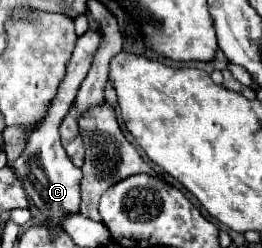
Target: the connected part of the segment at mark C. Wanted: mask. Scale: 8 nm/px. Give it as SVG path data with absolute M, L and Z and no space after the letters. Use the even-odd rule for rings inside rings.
M88 29L84 35L78 37L74 55L70 59L70 67L66 71L66 79L62 81L62 87L58 87L57 94L52 101L52 105L48 110L44 119L44 125L34 131L34 135L30 135L26 149L20 157L20 165L28 165L30 173L16 173L18 179L22 181L22 187L26 191L26 195L32 199L32 203L44 213L46 223L50 225L58 225L60 217L66 213L76 213L78 205L80 205L80 179L82 179L82 169L78 169L70 157L66 155L62 143L60 143L59 126L66 115L66 111L70 109L70 103L74 101L74 95L82 83L82 79L86 77L86 73L90 71L94 53L98 51L102 43L102 31L100 29Z

